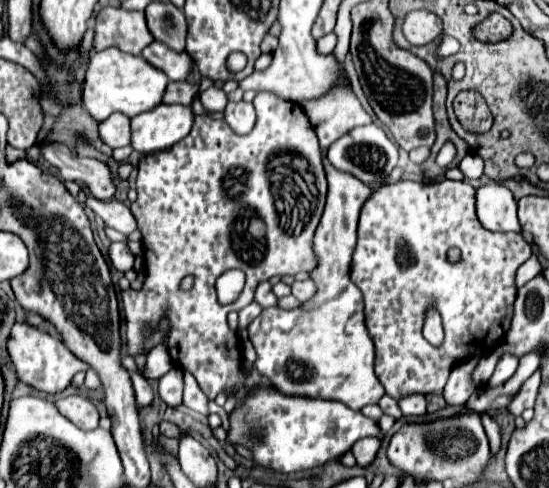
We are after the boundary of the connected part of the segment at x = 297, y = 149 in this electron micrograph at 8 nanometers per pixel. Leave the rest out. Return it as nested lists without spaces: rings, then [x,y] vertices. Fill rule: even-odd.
[[[260,93],[254,97],[254,107],[256,107],[256,125],[250,133],[246,135],[238,135],[234,133],[228,123],[224,119],[212,119],[210,115],[196,115],[194,117],[194,125],[192,125],[192,131],[188,133],[188,137],[184,137],[182,141],[178,141],[176,145],[172,145],[172,149],[164,149],[164,151],[156,151],[156,153],[150,153],[150,155],[142,155],[140,161],[138,161],[138,179],[136,179],[136,189],[138,189],[138,199],[130,205],[130,211],[134,213],[136,221],[138,221],[138,231],[142,233],[142,247],[144,247],[144,269],[146,269],[146,279],[144,279],[144,285],[140,291],[134,291],[134,289],[128,289],[128,291],[120,291],[120,301],[122,301],[122,311],[124,311],[124,319],[126,319],[126,345],[128,345],[128,355],[136,357],[140,353],[150,353],[156,345],[164,345],[172,363],[178,363],[184,371],[192,373],[194,379],[198,381],[200,389],[208,395],[208,399],[216,399],[218,393],[226,393],[226,397],[234,395],[236,397],[236,407],[242,405],[242,401],[246,399],[246,395],[250,393],[250,389],[254,387],[272,387],[272,383],[262,377],[256,369],[252,371],[244,371],[244,357],[242,357],[242,345],[239,344],[240,339],[237,332],[232,331],[226,323],[226,315],[230,311],[240,311],[244,309],[248,303],[252,303],[254,299],[254,289],[258,287],[258,283],[262,281],[268,281],[270,277],[278,275],[278,277],[284,277],[284,275],[296,275],[300,271],[306,271],[310,273],[312,269],[316,269],[318,261],[316,261],[316,253],[314,253],[314,243],[312,243],[312,237],[314,237],[314,231],[316,231],[316,225],[322,217],[322,211],[324,211],[324,205],[326,205],[326,193],[328,193],[328,183],[326,183],[326,173],[324,173],[324,167],[322,167],[322,161],[320,161],[320,147],[318,147],[318,137],[308,121],[308,117],[304,115],[304,111],[300,109],[300,105],[292,103],[292,101],[284,101],[272,93]],[[254,219],[260,219],[262,225],[254,223]],[[228,269],[242,269],[246,273],[246,285],[244,285],[244,291],[240,293],[240,297],[230,303],[230,305],[220,305],[218,299],[216,299],[216,289],[214,289],[214,283],[216,279],[228,271]],[[192,275],[194,277],[194,285],[190,291],[182,291],[180,289],[180,283],[184,277]],[[162,319],[168,319],[168,329],[162,331],[160,329],[160,321]]]

